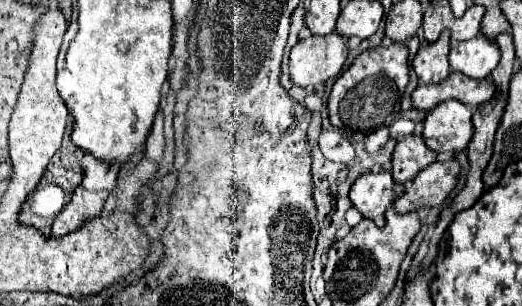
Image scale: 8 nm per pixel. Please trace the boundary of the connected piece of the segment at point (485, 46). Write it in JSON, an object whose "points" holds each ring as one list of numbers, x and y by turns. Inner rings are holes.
{"points":[[475,37,465,43,453,43,449,53,449,65,453,71,459,71,471,79,487,79,499,63,497,45]]}

